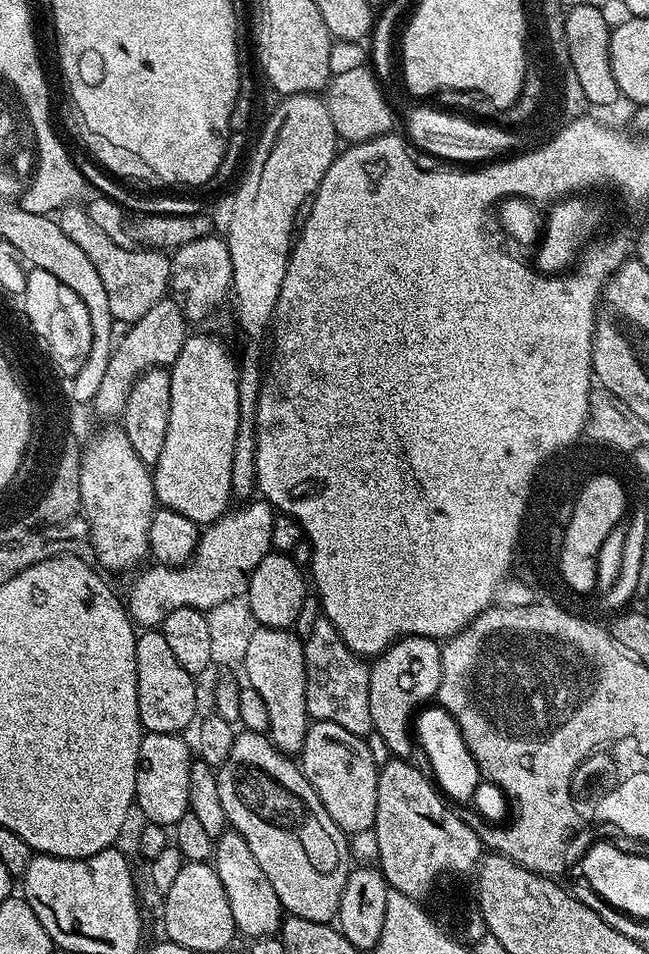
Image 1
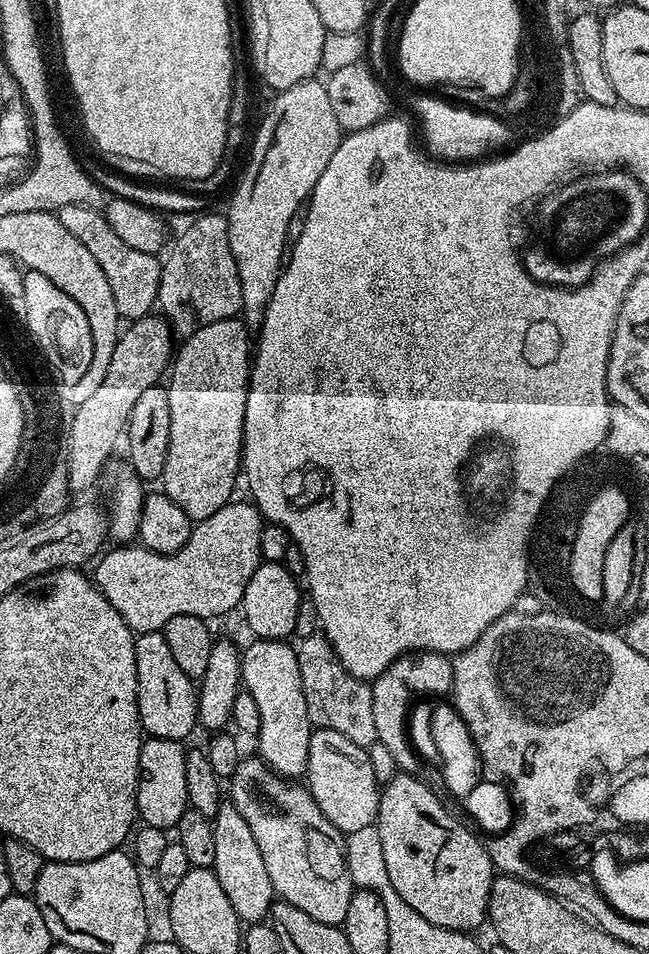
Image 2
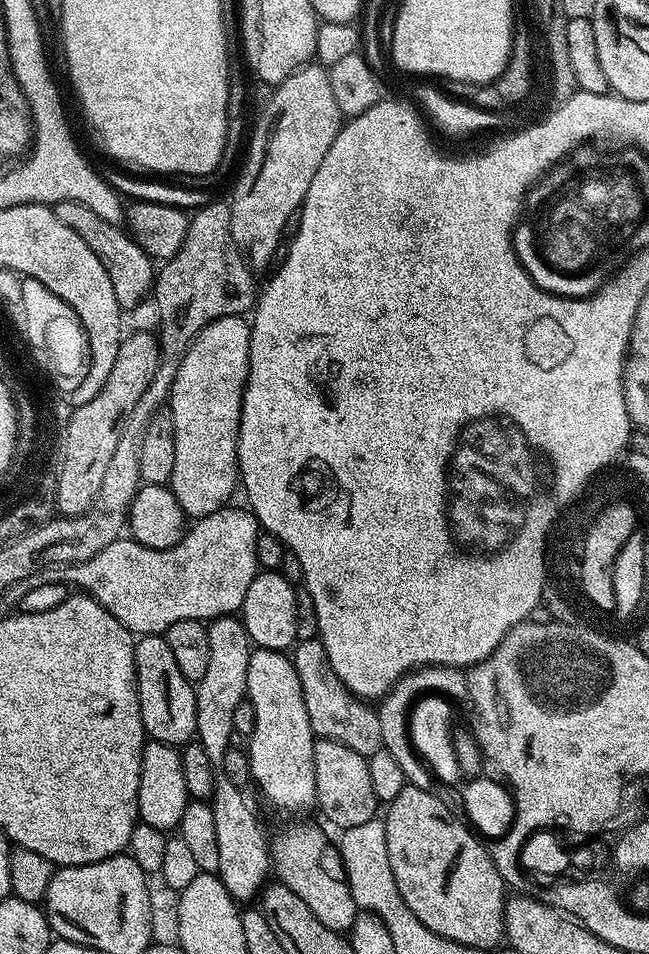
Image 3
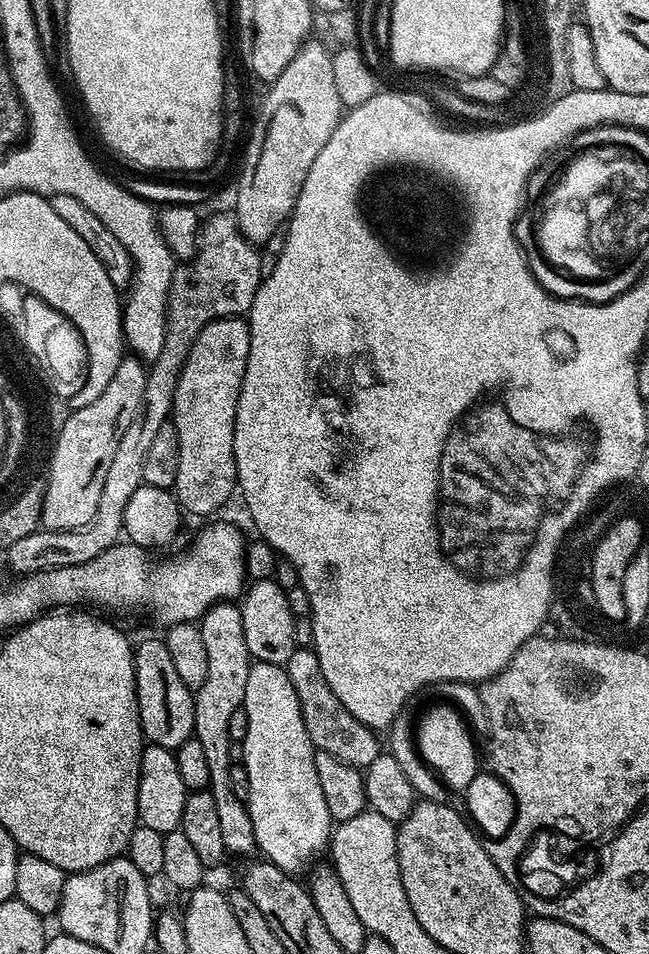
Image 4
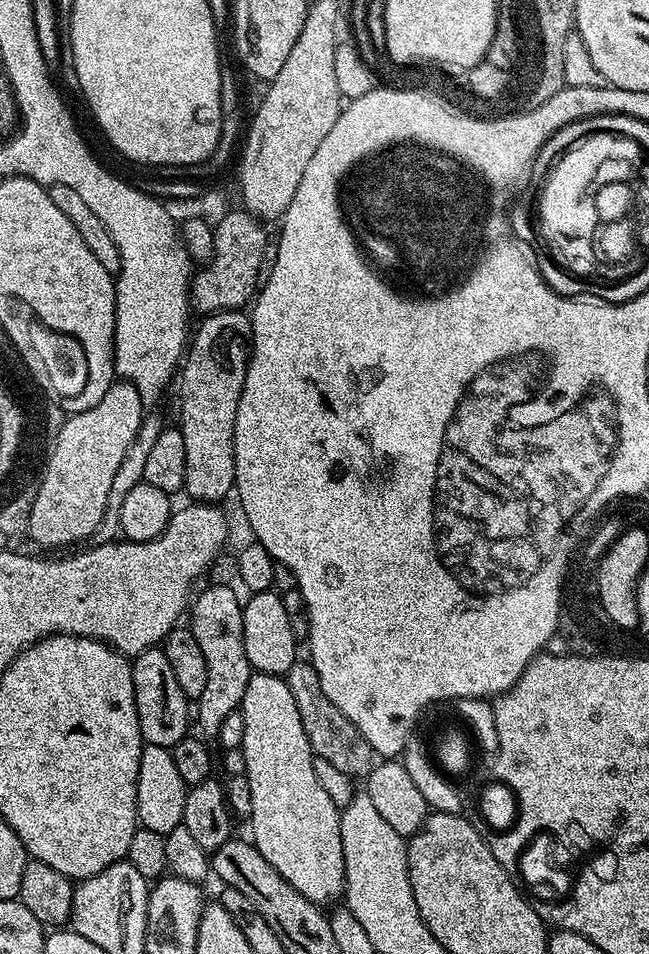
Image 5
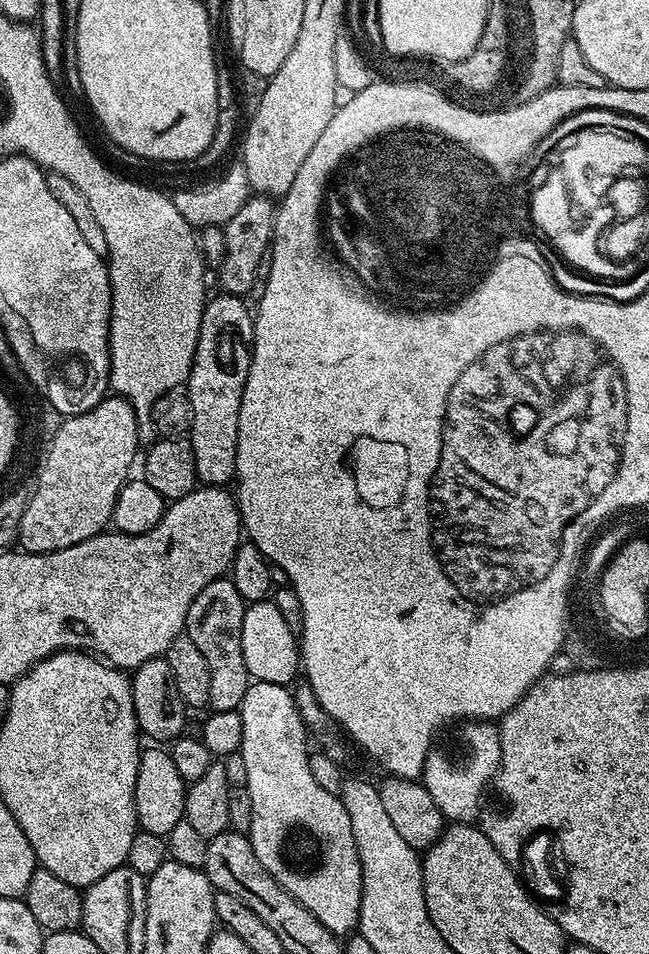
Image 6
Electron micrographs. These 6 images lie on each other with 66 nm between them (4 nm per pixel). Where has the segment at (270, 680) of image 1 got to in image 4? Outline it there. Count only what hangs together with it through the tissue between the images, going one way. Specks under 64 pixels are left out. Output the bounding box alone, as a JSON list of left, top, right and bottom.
[242,660,334,873]

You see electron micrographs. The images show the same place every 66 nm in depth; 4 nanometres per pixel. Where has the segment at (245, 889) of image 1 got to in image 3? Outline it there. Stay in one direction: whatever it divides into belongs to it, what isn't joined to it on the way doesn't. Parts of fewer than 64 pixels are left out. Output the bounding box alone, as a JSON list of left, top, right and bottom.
[210,774,270,902]

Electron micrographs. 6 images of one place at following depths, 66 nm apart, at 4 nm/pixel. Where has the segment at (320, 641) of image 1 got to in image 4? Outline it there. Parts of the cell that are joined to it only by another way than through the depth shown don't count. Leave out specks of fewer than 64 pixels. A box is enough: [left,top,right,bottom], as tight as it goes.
[286,647,382,770]

